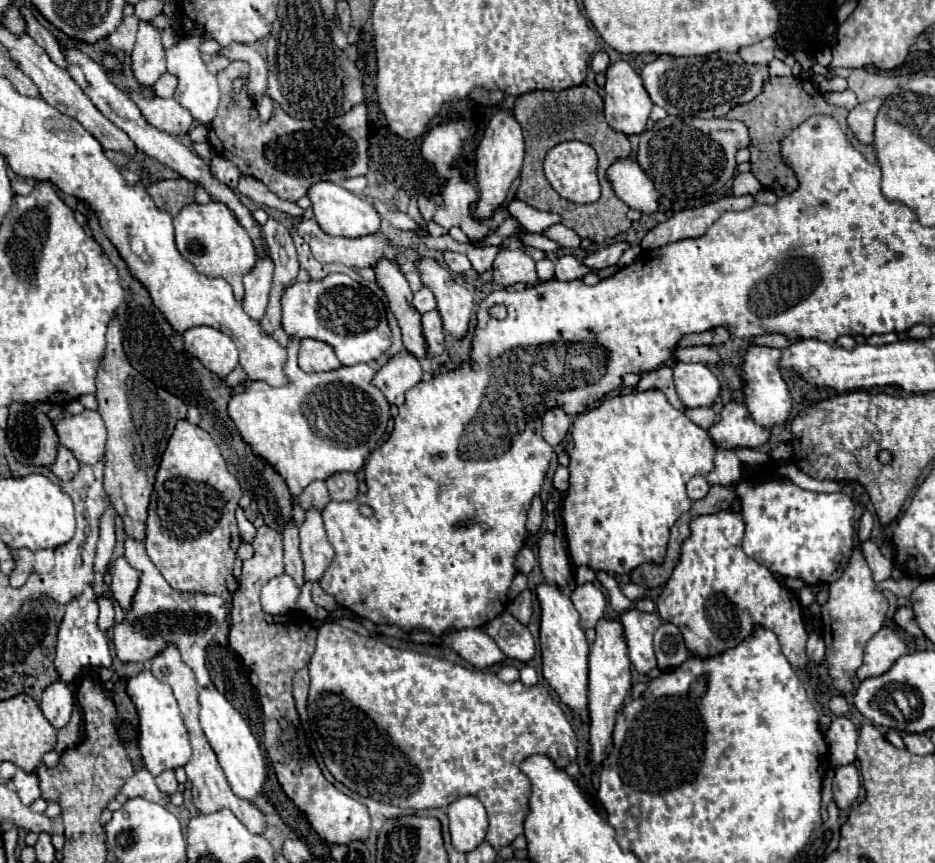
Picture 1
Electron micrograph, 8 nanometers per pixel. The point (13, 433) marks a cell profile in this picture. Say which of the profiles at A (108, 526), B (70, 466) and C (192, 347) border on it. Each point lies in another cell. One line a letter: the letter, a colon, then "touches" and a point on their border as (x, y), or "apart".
A: apart
B: touches (56, 455)
C: apart

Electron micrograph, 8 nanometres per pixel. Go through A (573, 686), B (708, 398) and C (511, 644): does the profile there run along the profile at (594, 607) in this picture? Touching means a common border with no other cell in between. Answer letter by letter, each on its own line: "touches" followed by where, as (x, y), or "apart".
A: touches (576, 611)
B: apart
C: apart

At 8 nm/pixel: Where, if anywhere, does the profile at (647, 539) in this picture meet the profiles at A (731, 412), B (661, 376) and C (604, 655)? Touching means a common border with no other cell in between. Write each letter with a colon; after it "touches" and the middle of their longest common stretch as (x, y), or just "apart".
A: touches (712, 439)
B: touches (660, 391)
C: apart

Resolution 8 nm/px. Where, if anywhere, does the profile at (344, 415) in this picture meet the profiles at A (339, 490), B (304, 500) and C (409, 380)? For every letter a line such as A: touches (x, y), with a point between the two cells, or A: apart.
A: touches (340, 472)
B: touches (306, 487)
C: touches (379, 389)

